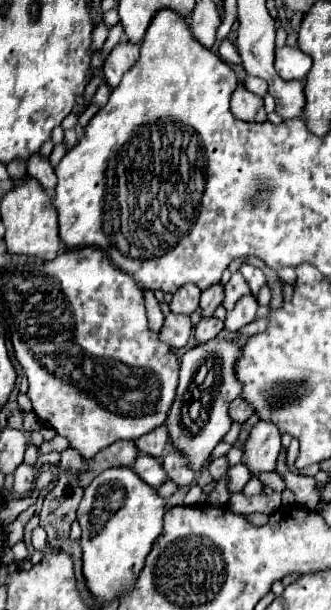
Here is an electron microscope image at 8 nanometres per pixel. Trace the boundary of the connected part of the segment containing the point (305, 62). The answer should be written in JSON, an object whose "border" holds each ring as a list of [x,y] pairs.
{"border":[[[282,46],[282,48],[276,48],[274,66],[276,66],[276,72],[278,72],[280,78],[302,80],[312,66],[312,58],[298,48]]]}

